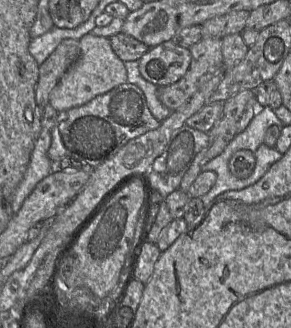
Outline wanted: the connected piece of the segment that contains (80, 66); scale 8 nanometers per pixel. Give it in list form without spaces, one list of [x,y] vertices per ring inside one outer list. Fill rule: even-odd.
[[[86,34],[80,40],[80,56],[50,93],[49,104],[58,112],[82,106],[95,97],[127,83],[124,62],[115,54],[109,38]]]

